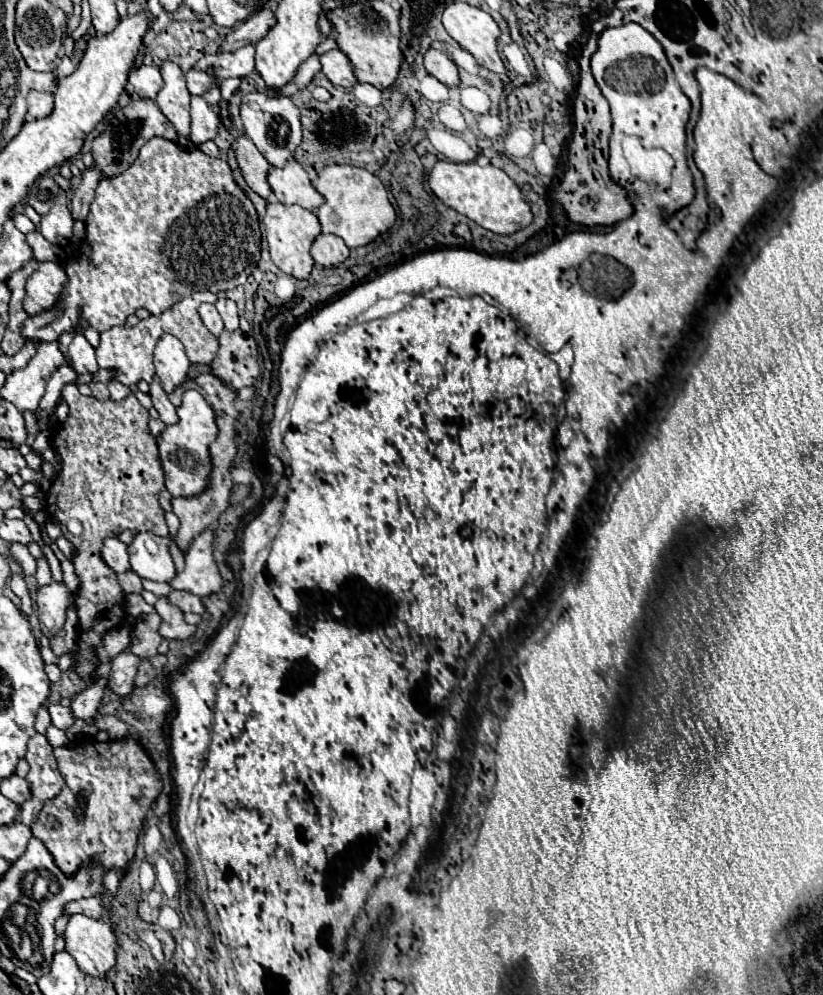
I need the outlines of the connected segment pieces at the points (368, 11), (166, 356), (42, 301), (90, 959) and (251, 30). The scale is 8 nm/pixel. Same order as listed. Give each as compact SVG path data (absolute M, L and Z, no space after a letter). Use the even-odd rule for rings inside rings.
M377 1L377 11L369 3L355 3L345 9L335 9L329 13L329 21L335 29L339 49L351 59L357 79L361 83L371 83L377 89L389 89L403 65L401 53L401 31L399 31L399 11L389 3Z
M163 335L155 347L155 373L167 393L173 393L179 385L187 381L187 371L191 363L185 355L181 341L173 335Z
M39 263L39 269L27 279L27 295L23 307L29 315L39 315L51 309L63 287L67 285L67 275L59 263Z
M71 915L65 929L65 949L77 961L79 969L91 977L105 977L117 963L117 935L115 925L85 915Z
M261 9L247 21L243 21L235 31L231 31L221 45L221 51L235 51L247 43L257 43L267 35L267 31L275 25L275 13L273 9Z

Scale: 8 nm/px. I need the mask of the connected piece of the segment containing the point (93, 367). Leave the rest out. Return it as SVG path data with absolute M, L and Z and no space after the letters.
M75 333L73 343L69 345L69 357L71 357L73 369L79 375L95 373L99 369L97 361L95 361L95 349L89 345L89 341L81 333Z

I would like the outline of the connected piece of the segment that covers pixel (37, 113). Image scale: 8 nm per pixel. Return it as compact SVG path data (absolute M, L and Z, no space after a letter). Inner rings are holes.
M31 91L27 97L29 103L29 115L43 119L47 115L51 115L51 107L53 107L53 95L51 93L39 93L39 91Z

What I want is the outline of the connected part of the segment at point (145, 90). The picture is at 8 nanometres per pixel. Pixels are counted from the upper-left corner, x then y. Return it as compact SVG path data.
M141 65L139 69L133 69L129 73L129 83L133 85L135 93L141 97L141 99L155 99L159 89L163 87L163 77L159 73L159 67L151 65Z

